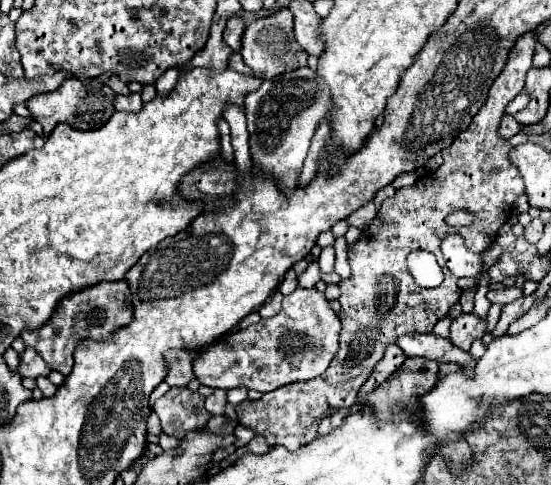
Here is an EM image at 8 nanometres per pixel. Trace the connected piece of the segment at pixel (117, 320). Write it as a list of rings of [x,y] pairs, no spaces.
[[[125,279],[115,281],[115,283],[103,281],[81,293],[73,293],[73,295],[65,297],[61,301],[61,305],[57,305],[53,317],[41,329],[37,329],[37,331],[25,329],[21,333],[21,337],[27,347],[33,347],[35,351],[39,351],[39,355],[47,361],[47,365],[53,371],[59,371],[67,377],[73,369],[75,347],[81,341],[85,341],[85,339],[107,341],[115,329],[121,329],[121,327],[129,325],[131,321],[133,321],[133,305],[131,305],[129,283]]]

